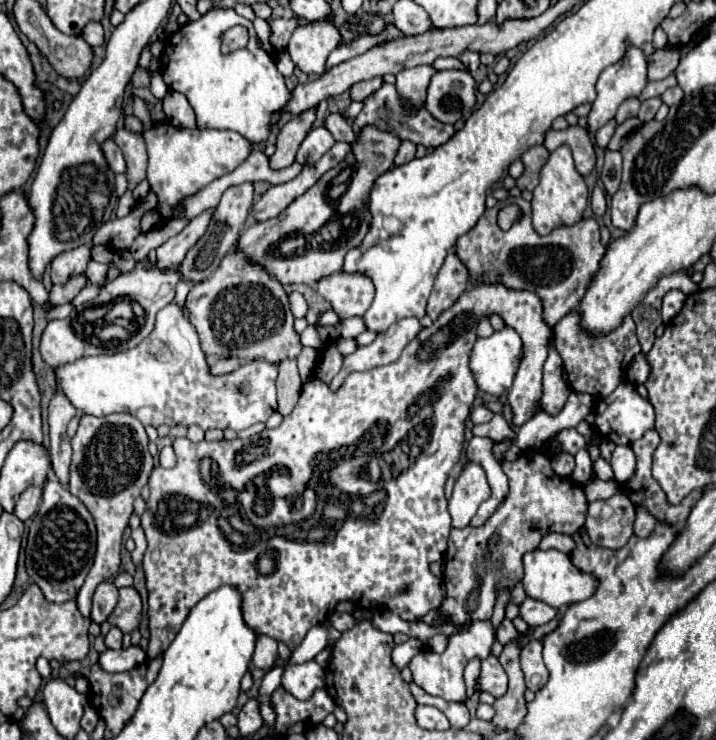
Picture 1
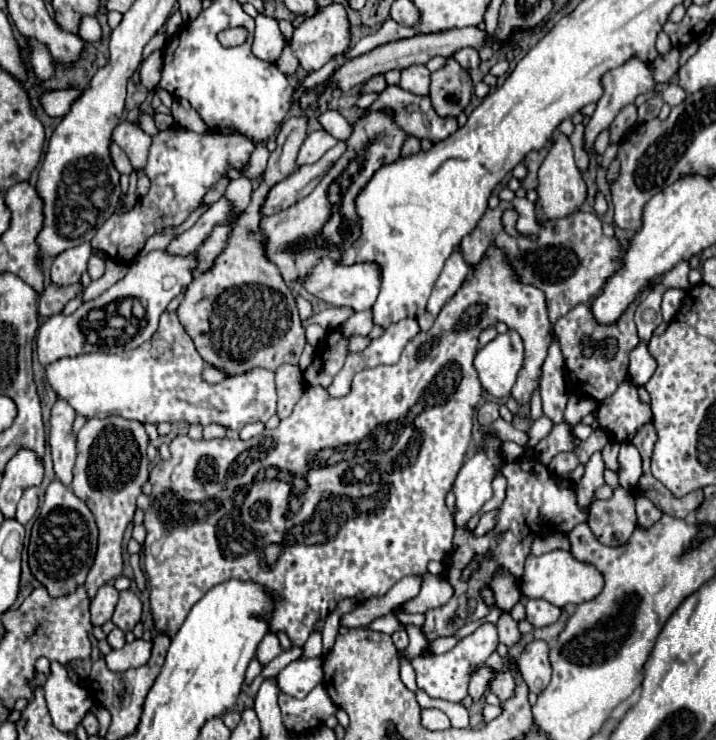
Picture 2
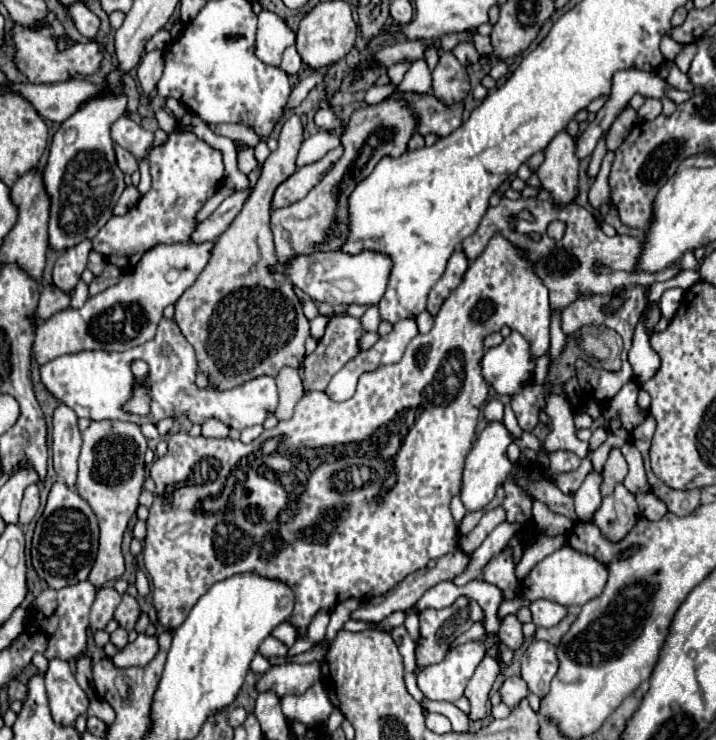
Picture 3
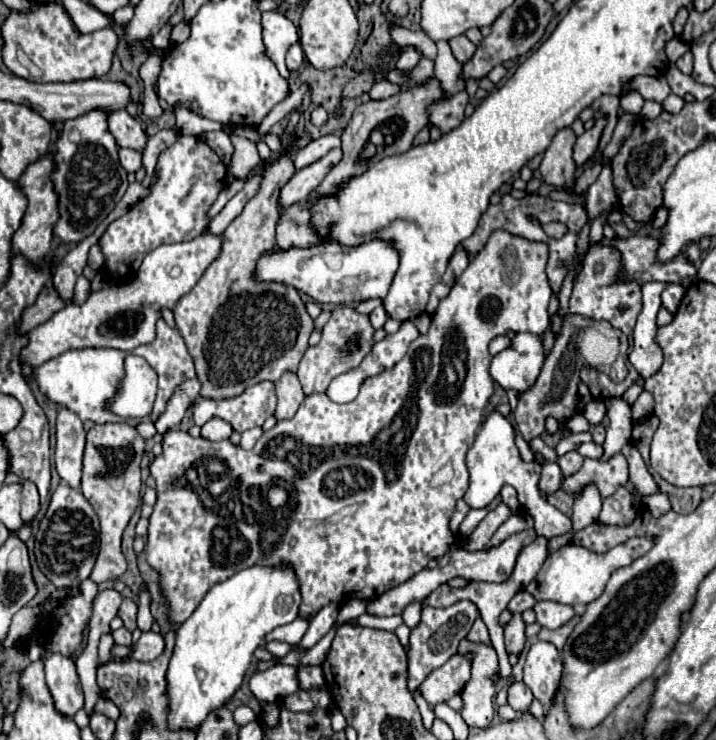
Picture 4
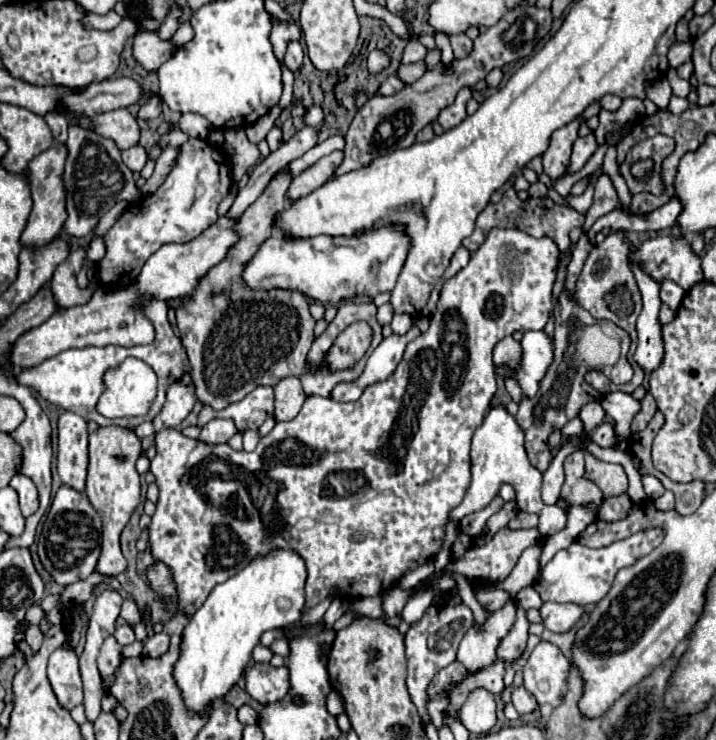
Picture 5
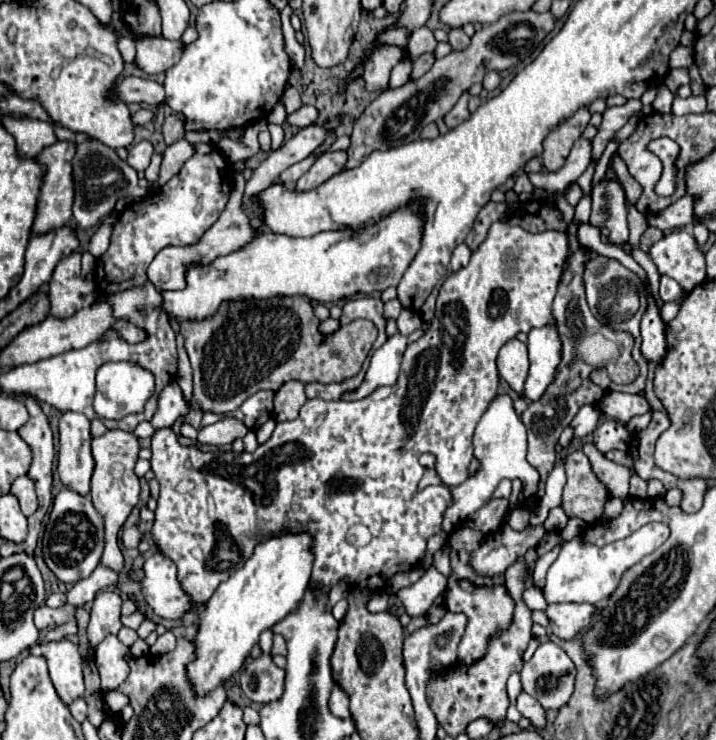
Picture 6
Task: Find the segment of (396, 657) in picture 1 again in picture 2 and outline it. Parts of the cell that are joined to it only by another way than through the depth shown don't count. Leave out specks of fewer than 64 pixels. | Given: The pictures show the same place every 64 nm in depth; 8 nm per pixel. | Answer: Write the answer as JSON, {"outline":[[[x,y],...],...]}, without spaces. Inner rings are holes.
{"outline":[[[406,624],[406,632],[408,632],[408,636],[410,636],[410,646],[406,648],[404,654],[406,654],[408,658],[416,658],[416,656],[420,656],[420,654],[426,650],[428,642],[426,642],[420,626],[416,626],[416,624]]]}

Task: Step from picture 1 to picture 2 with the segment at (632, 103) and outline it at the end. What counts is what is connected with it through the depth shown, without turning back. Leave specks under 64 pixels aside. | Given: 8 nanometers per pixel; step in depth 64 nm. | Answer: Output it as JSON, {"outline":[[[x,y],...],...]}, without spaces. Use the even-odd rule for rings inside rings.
{"outline":[[[628,104],[628,108],[622,108],[616,120],[610,124],[610,144],[618,144],[622,134],[630,130],[636,124],[636,106]]]}

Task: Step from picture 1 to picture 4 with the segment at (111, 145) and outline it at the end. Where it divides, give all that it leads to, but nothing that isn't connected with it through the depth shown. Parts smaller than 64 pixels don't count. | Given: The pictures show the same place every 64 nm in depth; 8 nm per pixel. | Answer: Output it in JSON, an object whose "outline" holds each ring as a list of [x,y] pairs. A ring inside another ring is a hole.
{"outline":[[[120,148],[120,164],[128,172],[136,172],[142,168],[142,152],[132,150],[132,148]]]}

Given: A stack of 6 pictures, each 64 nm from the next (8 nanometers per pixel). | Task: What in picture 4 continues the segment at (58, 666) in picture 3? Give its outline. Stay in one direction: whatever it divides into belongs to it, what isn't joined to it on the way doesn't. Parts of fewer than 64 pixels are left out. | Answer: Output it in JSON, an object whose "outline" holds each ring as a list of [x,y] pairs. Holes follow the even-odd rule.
{"outline":[[[48,654],[46,684],[52,692],[58,712],[66,716],[74,716],[84,706],[84,694],[72,656]]]}

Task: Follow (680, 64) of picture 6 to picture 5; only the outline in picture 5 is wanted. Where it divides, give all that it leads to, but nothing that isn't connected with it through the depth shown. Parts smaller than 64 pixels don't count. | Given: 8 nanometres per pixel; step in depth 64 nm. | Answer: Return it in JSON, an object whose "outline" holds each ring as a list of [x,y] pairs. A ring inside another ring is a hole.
{"outline":[[[676,42],[676,44],[672,44],[672,48],[668,52],[668,62],[672,68],[678,68],[680,64],[688,62],[690,56],[692,56],[692,44],[690,42],[686,42],[686,44]]]}

